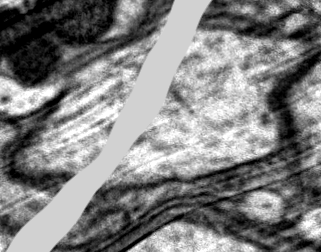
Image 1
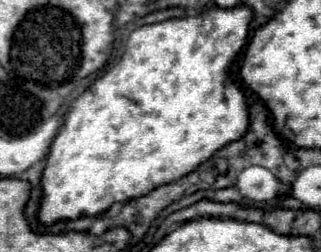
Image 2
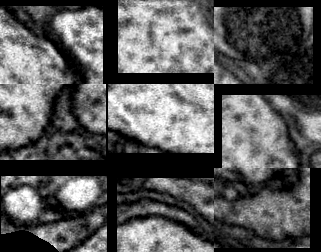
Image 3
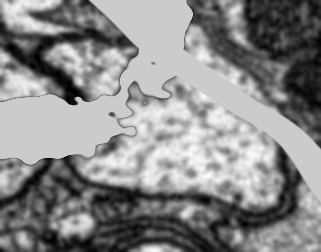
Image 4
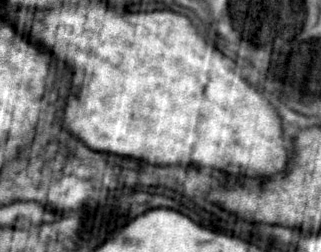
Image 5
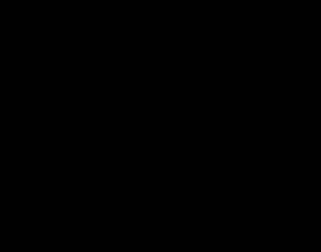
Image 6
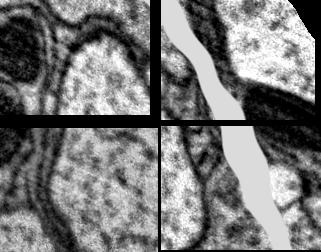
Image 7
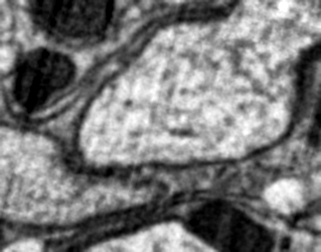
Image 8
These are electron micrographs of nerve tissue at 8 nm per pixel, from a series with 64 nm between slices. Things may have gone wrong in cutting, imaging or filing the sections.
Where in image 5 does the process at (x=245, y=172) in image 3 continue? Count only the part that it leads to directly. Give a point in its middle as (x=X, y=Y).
(x=146, y=86)

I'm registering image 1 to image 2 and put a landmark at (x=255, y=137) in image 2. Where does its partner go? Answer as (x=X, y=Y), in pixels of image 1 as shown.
(x=284, y=165)

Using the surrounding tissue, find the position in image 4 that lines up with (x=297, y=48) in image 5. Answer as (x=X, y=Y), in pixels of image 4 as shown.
(x=314, y=54)

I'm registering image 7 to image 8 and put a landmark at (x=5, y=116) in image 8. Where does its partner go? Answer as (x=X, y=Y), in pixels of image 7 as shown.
(x=27, y=0)

